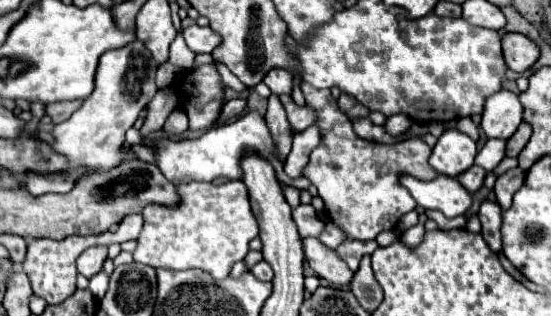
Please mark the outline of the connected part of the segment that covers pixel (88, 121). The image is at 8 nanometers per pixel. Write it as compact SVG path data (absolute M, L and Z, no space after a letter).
M134 40L118 50L104 52L98 62L96 70L96 88L84 100L84 104L62 124L56 124L54 138L56 144L52 146L56 152L70 158L70 166L62 170L56 178L44 178L40 174L28 172L26 174L26 188L30 194L48 194L48 192L66 192L74 184L74 168L114 168L124 158L118 154L120 146L124 146L126 130L136 122L138 114L148 106L148 102L158 92L156 86L156 68L150 50L140 40Z

